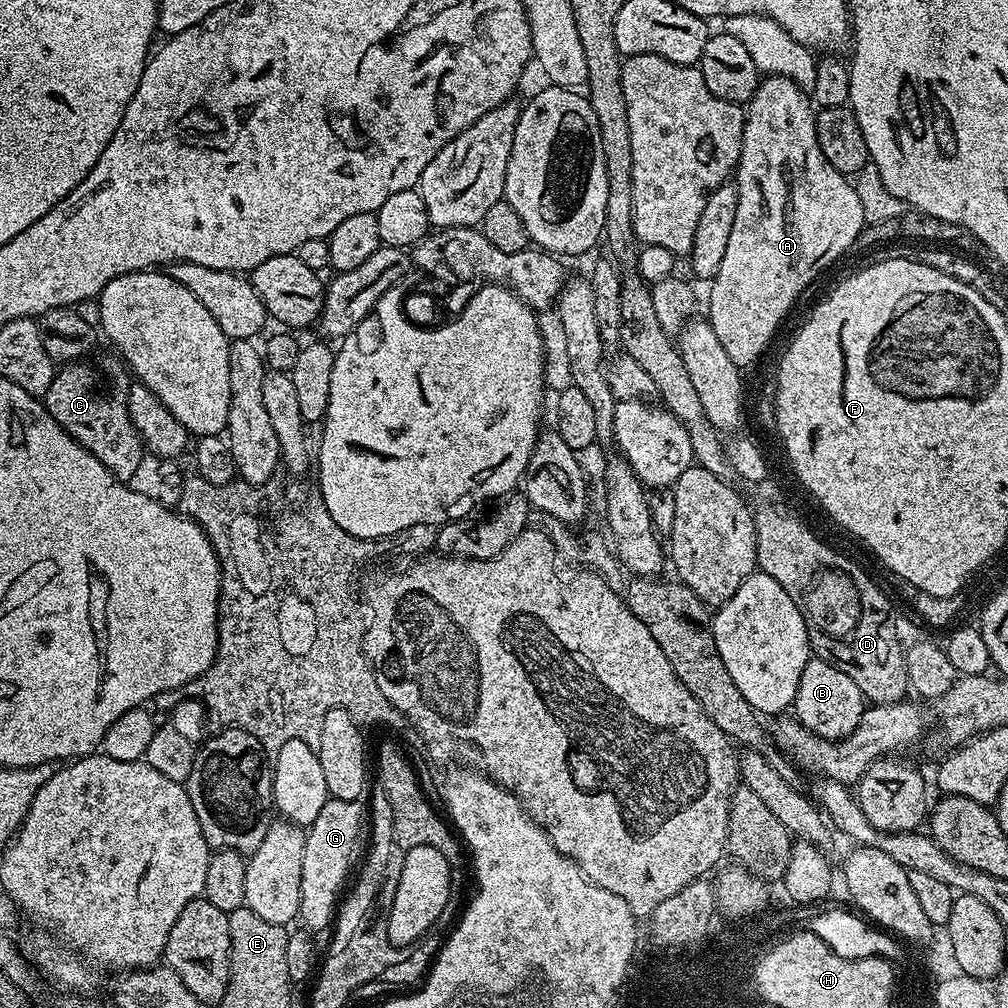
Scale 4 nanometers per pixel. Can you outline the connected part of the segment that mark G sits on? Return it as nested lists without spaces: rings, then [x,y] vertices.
[[[330,798],[326,806],[322,806],[318,818],[307,825],[302,850],[302,894],[298,920],[313,933],[322,931],[324,927],[327,929],[333,923],[342,893],[361,859],[362,837],[366,832],[366,808],[362,805],[360,800]]]

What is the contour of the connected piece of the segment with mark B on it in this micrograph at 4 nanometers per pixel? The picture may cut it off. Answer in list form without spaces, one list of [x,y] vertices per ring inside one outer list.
[[[810,658],[802,678],[798,678],[798,694],[794,705],[795,719],[799,720],[806,730],[819,736],[821,740],[847,740],[850,734],[860,725],[866,701],[862,690],[858,690],[854,678],[842,674],[827,658]]]

